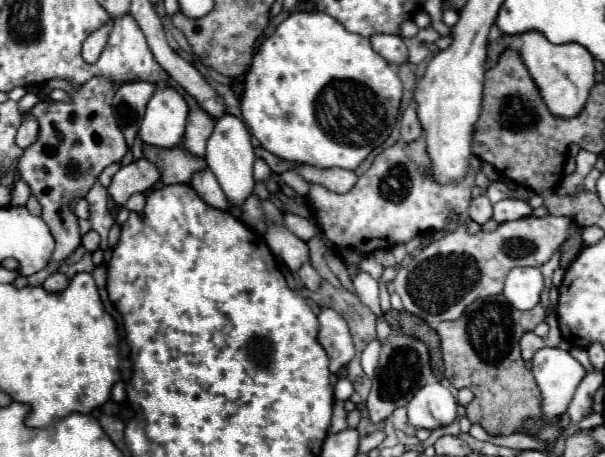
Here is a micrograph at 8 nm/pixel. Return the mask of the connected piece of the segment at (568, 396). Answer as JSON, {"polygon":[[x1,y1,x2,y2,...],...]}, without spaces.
{"polygon":[[543,347,531,359,531,371,543,395,543,405,549,413,561,415,567,411,579,381,585,377,583,365,559,347]]}

